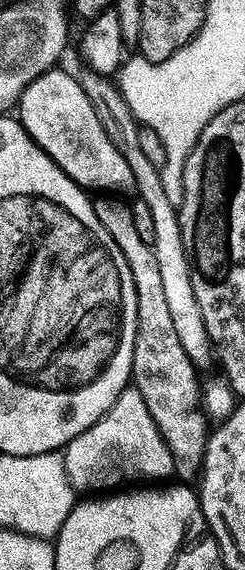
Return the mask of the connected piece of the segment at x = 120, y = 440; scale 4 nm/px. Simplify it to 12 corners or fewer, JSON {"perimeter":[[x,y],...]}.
{"perimeter":[[129,385],[62,451],[77,493],[164,481],[170,449]]}

